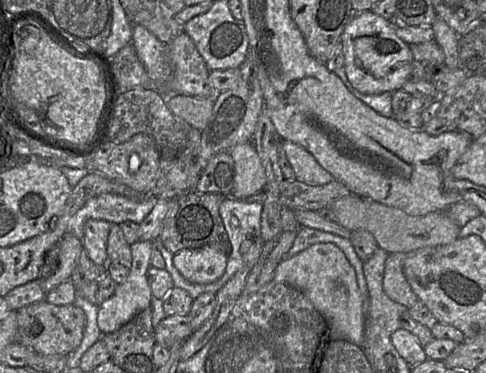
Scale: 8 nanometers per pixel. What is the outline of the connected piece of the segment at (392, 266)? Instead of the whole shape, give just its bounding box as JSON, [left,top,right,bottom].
[383,253,420,309]

